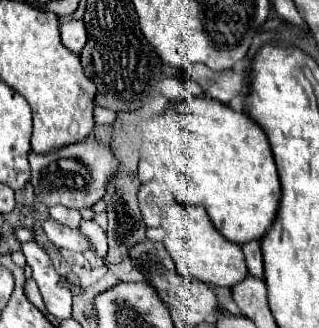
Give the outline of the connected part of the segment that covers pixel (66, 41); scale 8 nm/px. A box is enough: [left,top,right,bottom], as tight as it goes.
[61,21,87,53]

